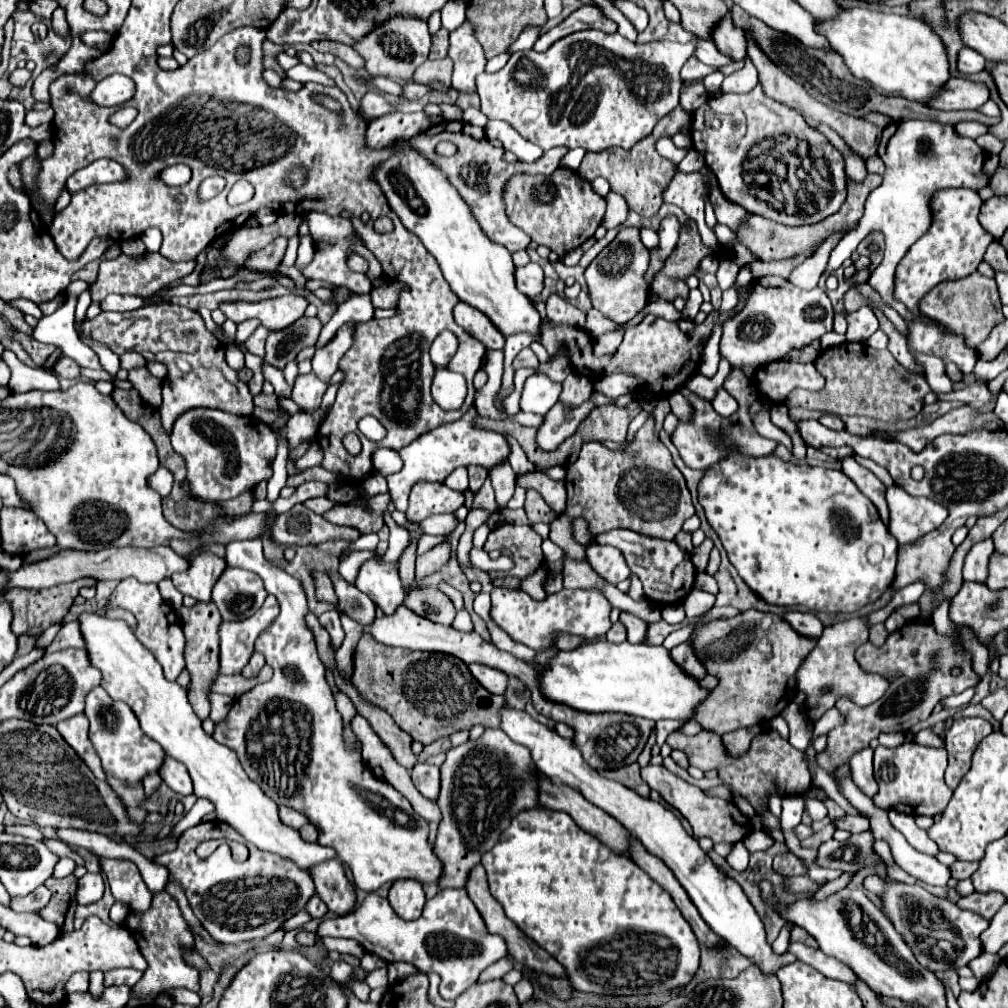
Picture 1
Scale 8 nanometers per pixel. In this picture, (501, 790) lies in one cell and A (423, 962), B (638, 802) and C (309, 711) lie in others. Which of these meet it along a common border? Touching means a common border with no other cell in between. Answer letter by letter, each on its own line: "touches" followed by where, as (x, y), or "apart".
A: touches (452, 887)
B: touches (522, 745)
C: touches (441, 863)

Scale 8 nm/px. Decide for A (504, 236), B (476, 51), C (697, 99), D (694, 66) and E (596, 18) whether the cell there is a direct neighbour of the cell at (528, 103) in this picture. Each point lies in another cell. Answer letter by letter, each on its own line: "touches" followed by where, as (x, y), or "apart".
A: touches (556, 146)
B: touches (475, 80)
C: touches (679, 95)
D: touches (682, 66)
E: touches (573, 33)

